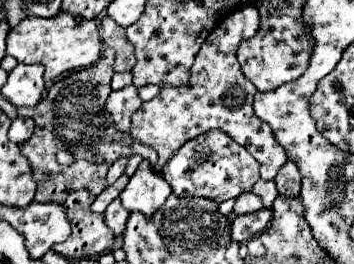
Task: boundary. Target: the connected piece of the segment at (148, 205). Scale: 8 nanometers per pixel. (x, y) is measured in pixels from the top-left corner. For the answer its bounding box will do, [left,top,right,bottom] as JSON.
[121,159,169,217]

